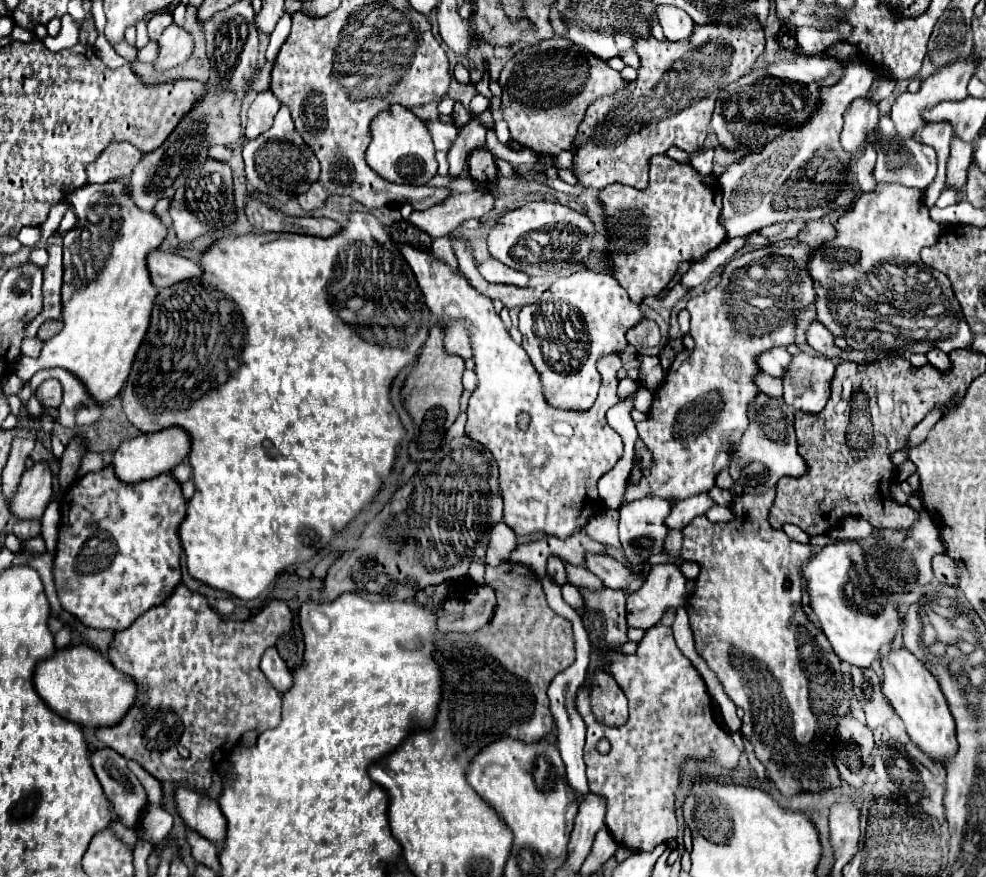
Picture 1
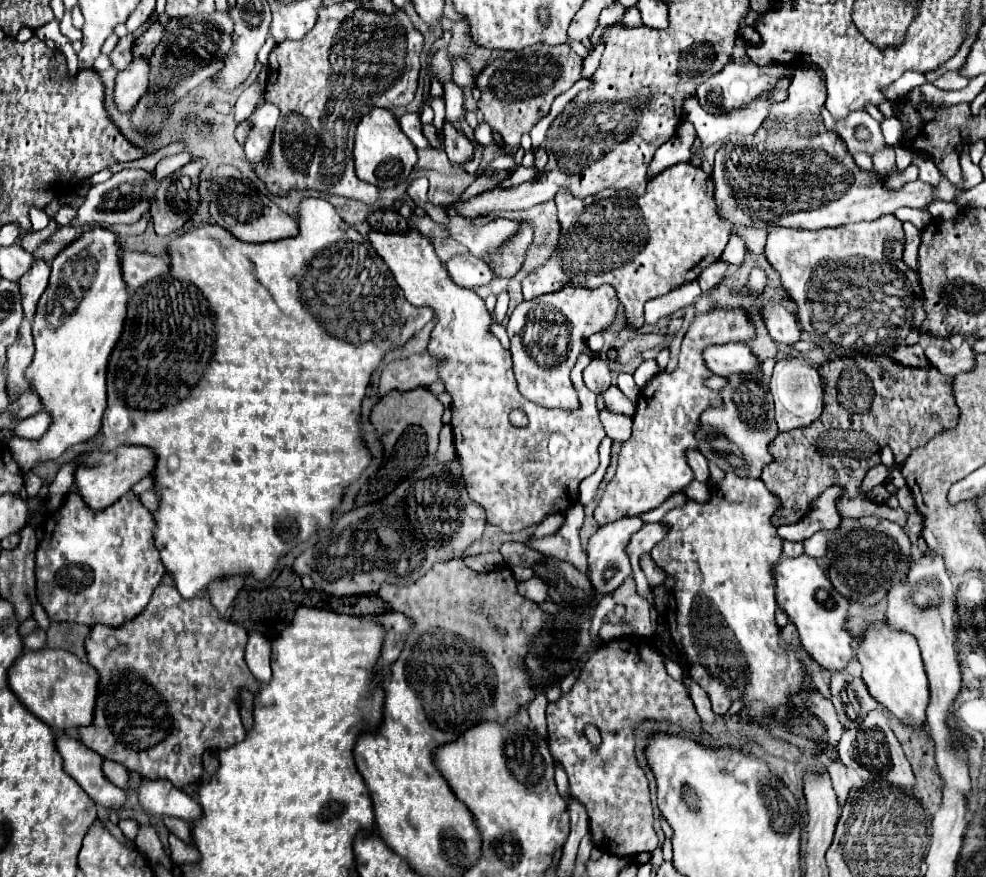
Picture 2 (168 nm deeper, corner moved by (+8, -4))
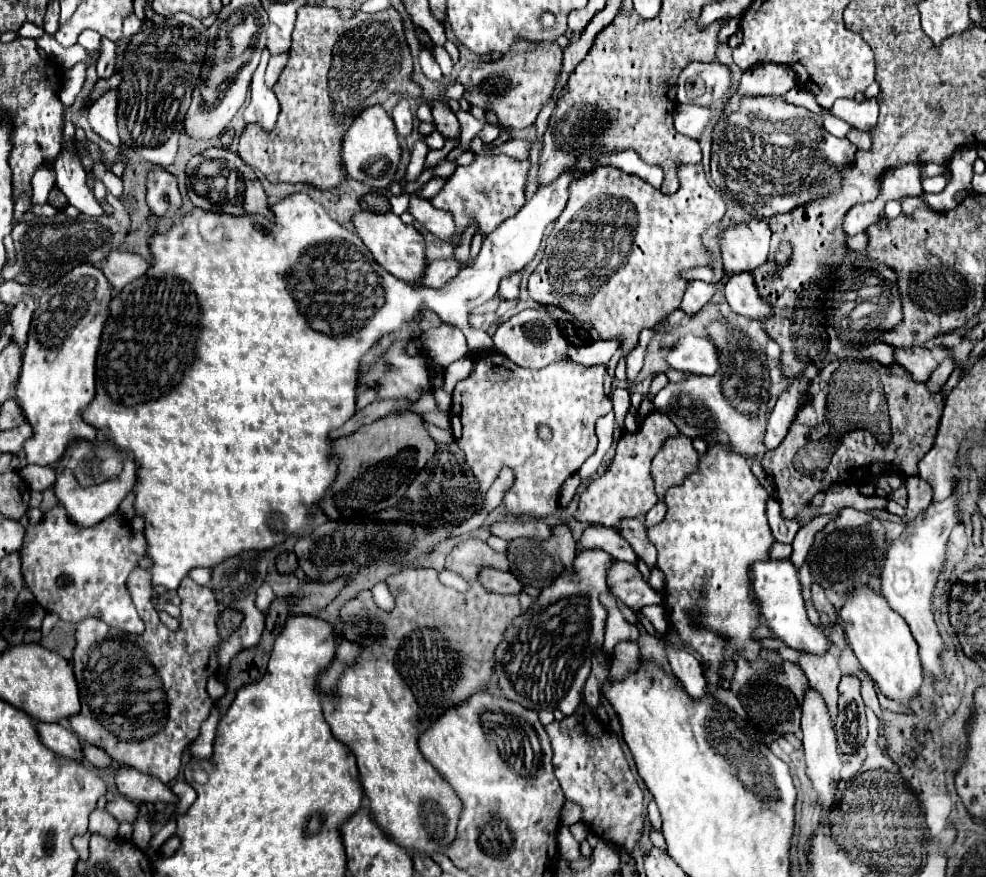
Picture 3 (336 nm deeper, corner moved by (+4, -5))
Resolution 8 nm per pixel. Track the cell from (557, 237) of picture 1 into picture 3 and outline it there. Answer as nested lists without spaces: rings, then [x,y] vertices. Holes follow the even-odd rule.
[[[416,195],[410,197],[408,211],[438,239],[444,239],[444,241],[454,239],[456,227],[454,227],[454,215],[450,215],[450,211],[438,211],[438,207],[434,207],[428,199],[422,199]]]

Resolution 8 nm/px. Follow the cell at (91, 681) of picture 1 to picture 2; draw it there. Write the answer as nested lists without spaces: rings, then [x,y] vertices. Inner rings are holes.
[[[42,648],[36,652],[22,652],[22,656],[8,670],[8,684],[18,700],[50,728],[80,728],[88,726],[90,718],[94,718],[98,672],[66,650]]]

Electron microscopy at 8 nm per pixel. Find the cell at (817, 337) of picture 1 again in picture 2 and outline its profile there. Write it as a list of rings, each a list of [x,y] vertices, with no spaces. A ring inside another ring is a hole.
[[[764,304],[760,306],[760,316],[762,322],[766,324],[768,334],[786,346],[794,344],[800,340],[800,324],[794,314],[790,314],[784,306],[780,304]]]

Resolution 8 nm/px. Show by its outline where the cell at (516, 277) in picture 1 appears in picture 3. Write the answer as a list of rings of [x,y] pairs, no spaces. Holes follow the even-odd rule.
[[[444,259],[444,261],[430,261],[422,279],[424,287],[442,287],[444,283],[448,283],[450,279],[454,279],[454,275],[458,275],[458,271],[462,271],[464,265],[456,259]]]

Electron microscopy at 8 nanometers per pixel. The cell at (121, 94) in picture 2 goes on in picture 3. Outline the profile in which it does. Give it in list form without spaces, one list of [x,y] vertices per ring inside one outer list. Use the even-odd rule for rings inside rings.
[[[110,89],[104,93],[92,107],[90,107],[90,125],[92,129],[110,141],[112,145],[120,145],[120,135],[118,135],[118,91]]]

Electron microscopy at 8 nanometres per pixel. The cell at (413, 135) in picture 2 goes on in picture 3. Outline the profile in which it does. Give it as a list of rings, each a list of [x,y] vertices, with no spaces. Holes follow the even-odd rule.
[[[402,99],[396,109],[392,111],[392,119],[394,119],[394,125],[398,129],[398,133],[402,137],[408,137],[414,129],[414,119],[412,119],[412,113],[410,113],[410,107],[408,107],[408,101]]]

